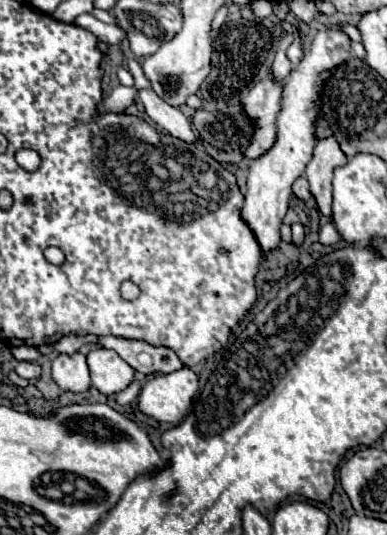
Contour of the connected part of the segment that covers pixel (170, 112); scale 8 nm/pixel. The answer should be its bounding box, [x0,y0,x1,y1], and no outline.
[139,89,203,149]

